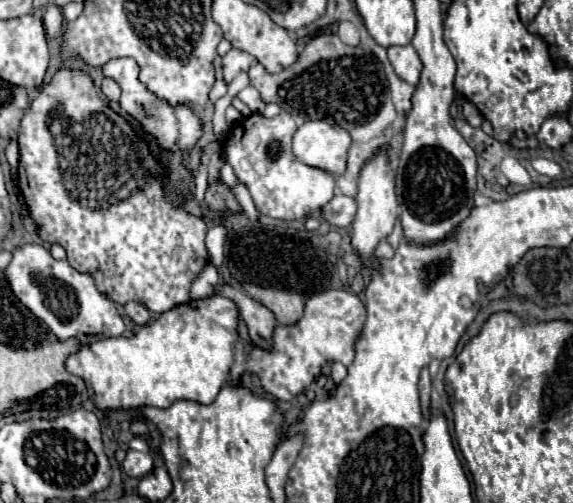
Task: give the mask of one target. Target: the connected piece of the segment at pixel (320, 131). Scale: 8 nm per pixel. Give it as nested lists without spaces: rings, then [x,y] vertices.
[[[307,121],[293,137],[293,153],[301,163],[319,167],[331,175],[345,171],[347,151],[351,147],[349,133],[327,121]]]

